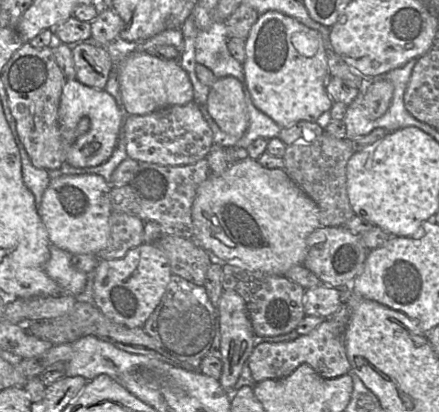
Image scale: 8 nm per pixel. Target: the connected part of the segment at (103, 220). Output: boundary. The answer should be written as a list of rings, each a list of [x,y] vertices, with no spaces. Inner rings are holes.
[[[97,174],[65,175],[52,179],[38,207],[51,245],[72,255],[97,255],[105,249],[110,236],[110,189],[105,179]]]

